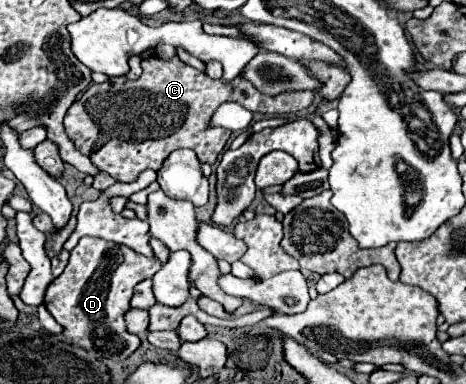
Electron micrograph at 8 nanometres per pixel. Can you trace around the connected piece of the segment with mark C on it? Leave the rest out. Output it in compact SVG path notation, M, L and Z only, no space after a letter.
M152 56L150 60L142 60L142 76L138 80L128 80L126 76L120 78L110 78L102 84L92 84L80 100L76 100L66 118L64 118L64 128L66 134L74 140L76 148L90 156L92 162L102 170L108 172L112 178L118 182L134 182L138 174L146 168L158 170L162 162L168 158L170 152L178 148L190 148L196 152L200 162L214 164L222 148L226 146L226 140L230 138L230 130L224 128L212 128L210 118L216 112L216 108L224 102L238 102L244 108L252 112L264 112L264 114L296 114L310 106L314 100L314 92L284 92L280 96L264 96L260 90L256 90L248 80L242 76L226 82L226 80L210 80L204 72L200 70L190 70L190 66L182 64L178 56L162 60L158 56Z

